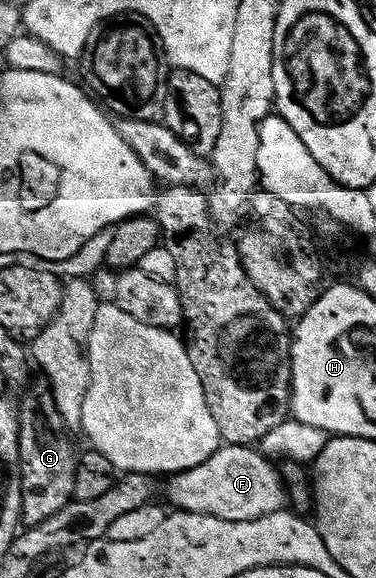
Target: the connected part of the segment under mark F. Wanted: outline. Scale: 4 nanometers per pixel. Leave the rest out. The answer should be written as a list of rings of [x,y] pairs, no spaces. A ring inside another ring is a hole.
[[[223,444],[204,464],[169,479],[170,502],[178,512],[208,514],[233,522],[251,522],[281,514],[288,506],[288,487],[283,471],[273,464],[254,446]]]

